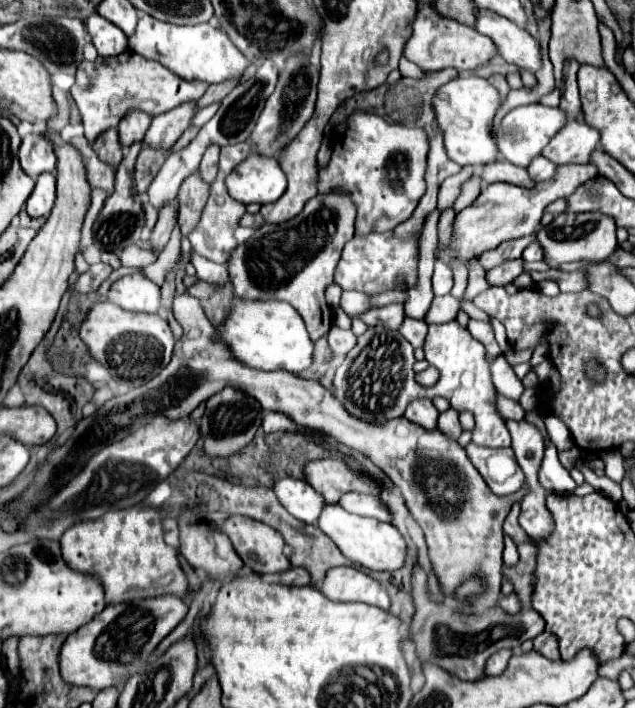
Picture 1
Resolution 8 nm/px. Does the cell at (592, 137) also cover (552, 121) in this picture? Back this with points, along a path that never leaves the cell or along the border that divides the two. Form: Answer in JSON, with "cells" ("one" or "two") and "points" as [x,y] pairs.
{"cells":"two","points":[[542,156],[543,150],[547,148],[548,143],[552,140],[552,137],[555,137],[567,125],[567,122],[569,120]]}

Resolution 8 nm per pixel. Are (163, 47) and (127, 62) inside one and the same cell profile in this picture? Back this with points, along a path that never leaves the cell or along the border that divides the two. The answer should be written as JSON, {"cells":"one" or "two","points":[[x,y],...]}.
{"cells":"two","points":[[128,49],[134,53],[139,53],[142,57],[154,58],[164,67],[171,69],[176,75],[184,79],[204,81],[204,83],[209,84]]}

